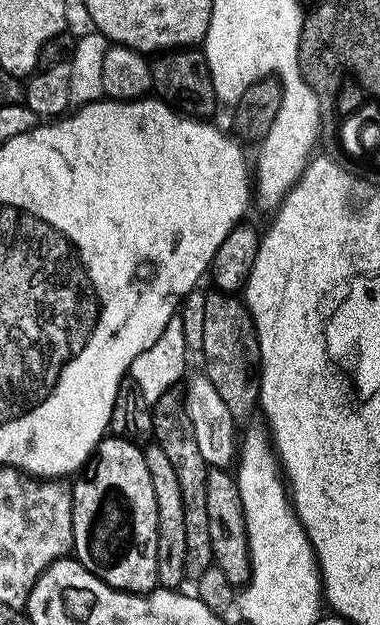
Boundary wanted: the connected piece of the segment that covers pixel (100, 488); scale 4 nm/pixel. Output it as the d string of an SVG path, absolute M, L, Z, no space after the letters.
M106 435L96 444L96 452L76 479L76 485L71 486L75 560L123 593L151 593L158 585L158 503L154 503L143 448L126 438Z

